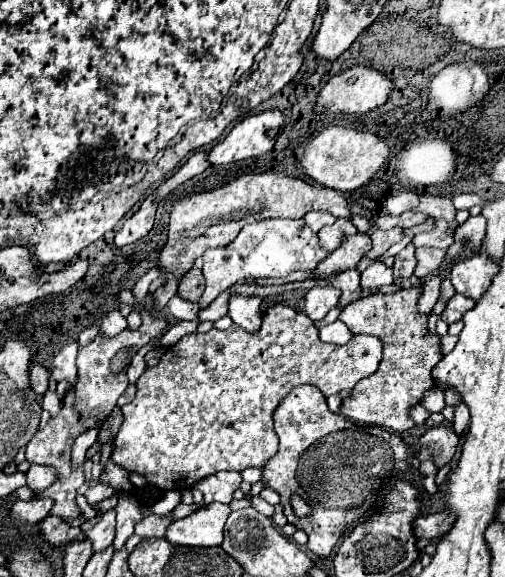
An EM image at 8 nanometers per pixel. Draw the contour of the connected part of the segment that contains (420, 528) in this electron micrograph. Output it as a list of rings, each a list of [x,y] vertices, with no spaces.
[[[449,511],[417,517],[413,521],[413,533],[417,539],[437,539],[439,535],[443,535],[449,529],[451,523],[453,523],[453,517]]]

